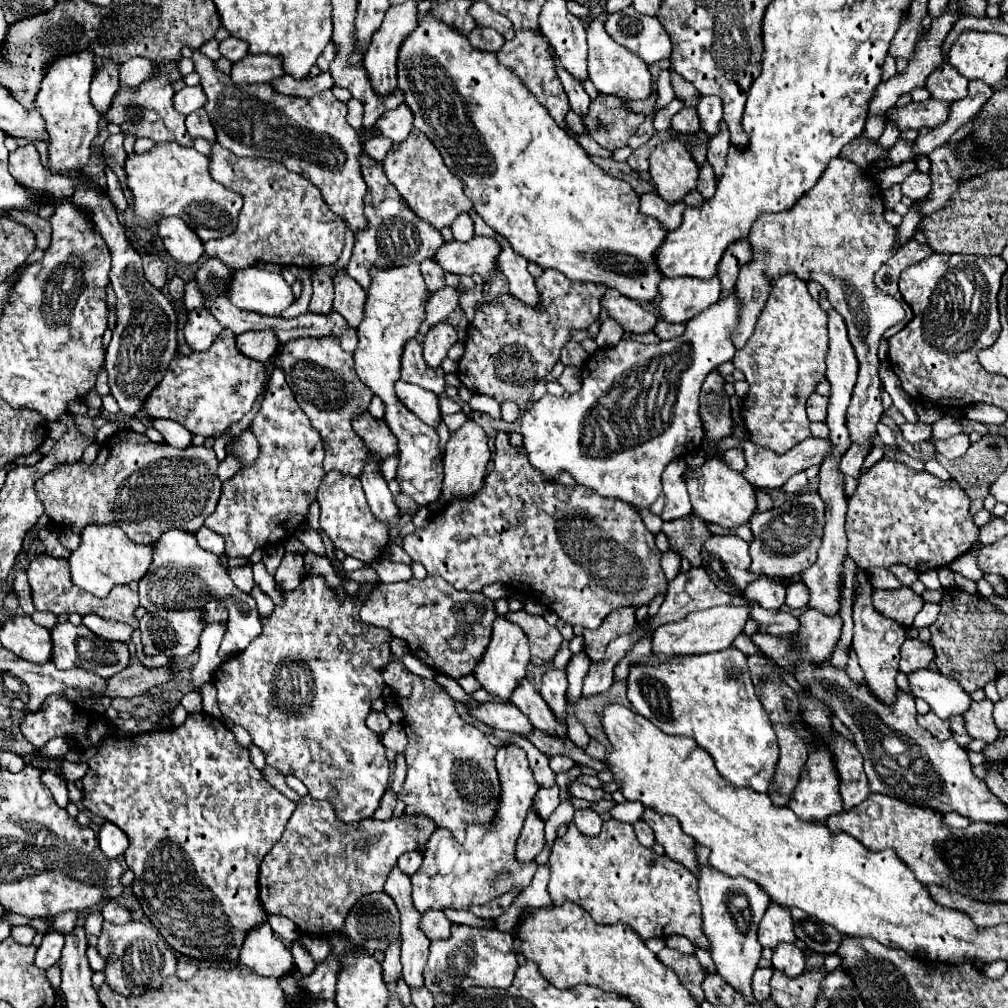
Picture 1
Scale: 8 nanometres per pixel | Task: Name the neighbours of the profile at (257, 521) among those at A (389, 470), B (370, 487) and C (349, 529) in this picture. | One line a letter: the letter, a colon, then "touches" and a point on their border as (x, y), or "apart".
A: apart
B: apart
C: touches (318, 486)

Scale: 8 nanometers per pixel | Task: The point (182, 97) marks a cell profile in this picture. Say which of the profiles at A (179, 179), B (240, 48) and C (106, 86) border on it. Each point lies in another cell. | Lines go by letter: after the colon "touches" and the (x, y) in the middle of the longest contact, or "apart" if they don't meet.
A: apart
B: apart
C: apart

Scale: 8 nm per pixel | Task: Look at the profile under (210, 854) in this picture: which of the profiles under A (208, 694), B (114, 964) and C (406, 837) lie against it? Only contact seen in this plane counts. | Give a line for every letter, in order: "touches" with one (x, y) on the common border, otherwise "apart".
A: touches (211, 715)
B: touches (167, 943)
C: touches (262, 860)

